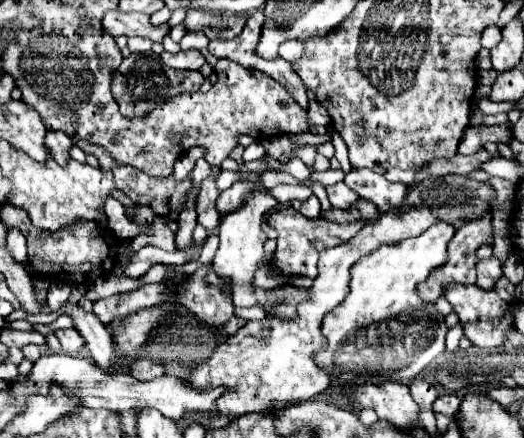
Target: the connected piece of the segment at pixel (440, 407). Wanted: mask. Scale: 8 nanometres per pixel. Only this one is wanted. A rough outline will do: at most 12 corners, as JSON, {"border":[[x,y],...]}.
{"border":[[455,393],[441,395],[433,403],[435,413],[453,417],[459,411]]}

